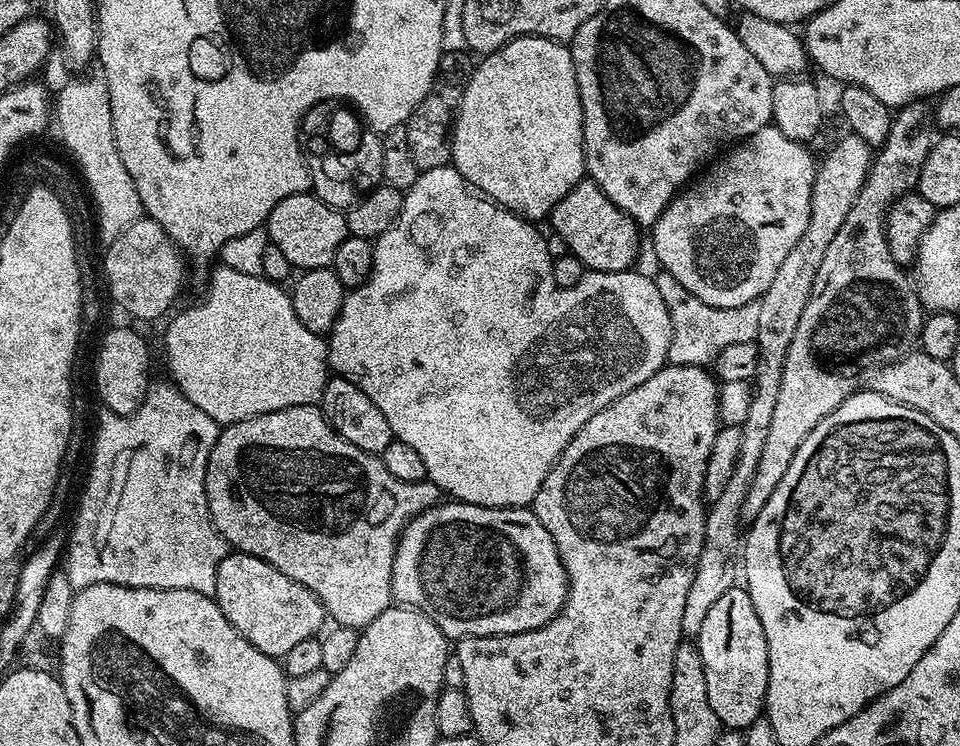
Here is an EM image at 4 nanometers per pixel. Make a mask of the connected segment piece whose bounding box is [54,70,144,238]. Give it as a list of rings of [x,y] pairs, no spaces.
[[[93,70],[89,76],[77,75],[68,83],[66,90],[55,93],[54,120],[60,123],[60,136],[68,147],[67,155],[74,161],[94,205],[99,235],[111,238],[122,234],[122,230],[130,230],[130,226],[142,218],[144,207],[138,198],[134,178],[130,178],[130,170],[122,166],[122,158],[114,142],[110,90],[104,73]]]

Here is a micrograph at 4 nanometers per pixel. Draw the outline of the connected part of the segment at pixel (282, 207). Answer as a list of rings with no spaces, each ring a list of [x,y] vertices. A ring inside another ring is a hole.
[[[299,192],[290,198],[282,198],[274,210],[270,210],[266,221],[269,241],[290,258],[293,269],[331,268],[338,254],[338,246],[348,235],[348,222],[345,213],[338,208],[323,204],[315,195]]]

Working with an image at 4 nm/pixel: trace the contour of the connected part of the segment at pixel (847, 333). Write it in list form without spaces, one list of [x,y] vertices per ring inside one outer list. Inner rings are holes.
[[[920,102],[905,104],[893,115],[886,142],[879,145],[862,190],[856,196],[854,206],[850,206],[850,214],[846,214],[846,222],[838,226],[838,234],[834,234],[834,239],[822,257],[822,266],[818,266],[814,290],[810,290],[806,310],[802,310],[802,318],[798,318],[798,327],[794,329],[794,338],[790,341],[790,350],[786,350],[782,382],[778,386],[778,403],[770,417],[770,431],[766,434],[762,454],[758,457],[758,468],[754,470],[754,478],[740,507],[741,521],[751,522],[758,518],[758,514],[762,514],[762,506],[766,506],[766,502],[770,502],[770,494],[778,490],[778,482],[782,482],[782,474],[790,470],[790,462],[794,462],[794,454],[798,446],[802,446],[806,434],[810,434],[810,430],[814,430],[814,426],[818,426],[826,414],[838,410],[846,398],[856,393],[861,387],[856,375],[863,368],[879,370],[886,364],[902,359],[917,347],[926,312],[916,296],[913,281],[904,277],[905,269],[896,264],[890,254],[884,220],[888,217],[890,205],[899,196],[904,196],[919,185],[922,166],[934,143],[933,137],[928,137],[930,112],[922,105]]]

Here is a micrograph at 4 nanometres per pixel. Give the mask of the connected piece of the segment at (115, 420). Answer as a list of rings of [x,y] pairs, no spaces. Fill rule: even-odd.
[[[171,382],[153,383],[144,395],[142,406],[138,406],[138,410],[134,410],[134,414],[119,416],[107,410],[101,411],[101,413],[96,430],[94,426],[94,439],[91,441],[90,447],[90,463],[92,462],[92,465],[86,468],[88,481],[84,484],[84,497],[80,500],[80,509],[76,512],[76,525],[74,523],[71,525],[70,539],[66,544],[66,562],[68,558],[66,571],[70,578],[70,586],[79,590],[95,584],[117,584],[131,588],[194,590],[198,594],[215,597],[218,566],[222,562],[222,558],[228,556],[230,545],[221,538],[220,532],[212,525],[204,479],[206,478],[206,462],[210,458],[210,450],[214,446],[214,442],[220,436],[221,425],[216,424],[214,418],[210,418],[210,414],[198,410],[198,406],[194,406],[194,402],[190,402],[190,398],[183,396],[179,388]]]

